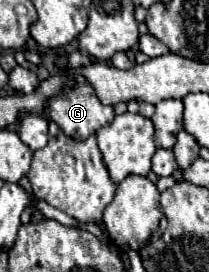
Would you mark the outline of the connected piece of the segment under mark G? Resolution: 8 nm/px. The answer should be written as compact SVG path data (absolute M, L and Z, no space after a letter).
M78 79L74 89L50 99L48 117L70 139L86 141L98 129L108 127L114 121L114 109L104 107L96 95L92 95L92 87L88 87L84 79Z

